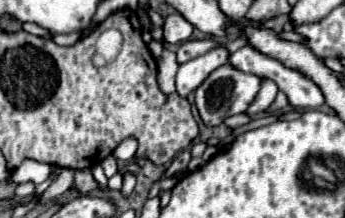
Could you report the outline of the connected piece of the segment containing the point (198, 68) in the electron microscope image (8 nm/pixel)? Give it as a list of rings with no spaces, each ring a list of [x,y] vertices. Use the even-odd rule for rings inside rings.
[[[217,48],[213,52],[207,52],[203,56],[197,56],[185,64],[179,64],[177,72],[177,94],[187,96],[193,92],[215,68],[227,64],[229,52],[225,48]]]

